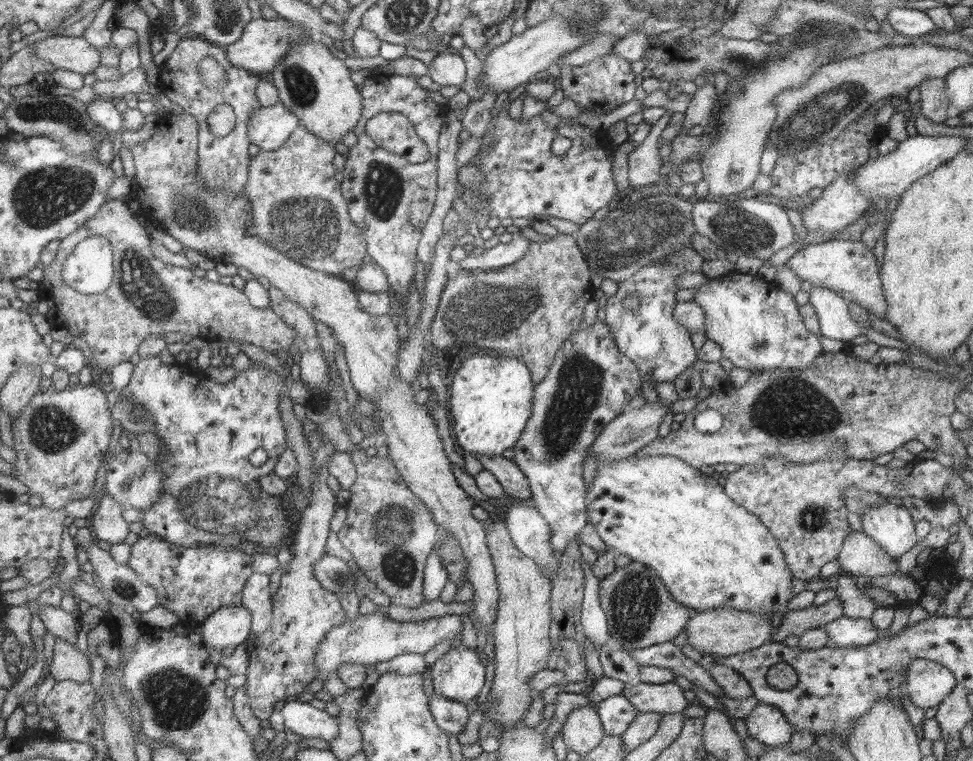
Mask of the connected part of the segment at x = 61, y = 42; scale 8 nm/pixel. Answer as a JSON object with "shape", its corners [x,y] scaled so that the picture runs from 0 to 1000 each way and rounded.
{"shape":[[[71,45],[52,46],[34,58],[36,72],[54,89],[65,89],[86,100],[99,92],[102,84],[102,67],[86,49],[73,49]]]}

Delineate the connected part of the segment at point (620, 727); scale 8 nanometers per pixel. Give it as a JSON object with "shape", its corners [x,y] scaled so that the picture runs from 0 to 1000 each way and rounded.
{"shape":[[[641,913],[628,915],[610,926],[625,967],[638,967],[659,937]]]}

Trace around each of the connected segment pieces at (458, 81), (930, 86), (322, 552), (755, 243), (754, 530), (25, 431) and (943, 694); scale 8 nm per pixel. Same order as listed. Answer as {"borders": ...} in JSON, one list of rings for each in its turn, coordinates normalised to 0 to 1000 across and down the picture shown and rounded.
{"borders":[[[[453,67],[442,83],[440,100],[453,113],[473,114],[479,105],[479,84],[469,67]]],[[[953,102],[946,110],[946,146],[952,155],[962,163],[968,163],[974,156],[974,131],[971,104]]],[[[331,614],[322,631],[319,662],[309,673],[304,700],[299,712],[300,736],[288,762],[288,771],[281,781],[281,811],[273,830],[258,842],[256,873],[251,903],[261,941],[275,946],[284,922],[294,915],[314,915],[314,901],[328,890],[324,859],[329,845],[341,827],[357,816],[356,803],[348,784],[332,773],[323,757],[323,742],[336,729],[335,711],[339,683],[343,678],[345,647],[336,636],[338,618]]],[[[751,259],[744,264],[724,260],[711,272],[711,286],[717,307],[730,313],[738,326],[756,335],[772,336],[781,340],[798,339],[802,327],[812,325],[816,315],[816,297],[810,288],[809,273],[802,271],[799,264],[791,264],[783,259],[773,260]]],[[[677,598],[663,602],[647,601],[645,603],[630,604],[615,614],[608,637],[603,645],[603,682],[609,689],[617,707],[622,712],[623,717],[629,717],[635,723],[637,728],[642,728],[652,739],[662,740],[662,744],[668,745],[674,750],[684,767],[690,784],[695,791],[706,796],[708,800],[724,804],[728,802],[740,799],[755,799],[756,802],[771,802],[773,807],[785,807],[790,802],[799,803],[807,800],[811,788],[814,788],[816,778],[814,778],[813,760],[817,756],[813,750],[813,745],[809,742],[808,729],[805,727],[805,719],[802,717],[801,708],[793,702],[793,698],[772,671],[761,665],[747,645],[742,644],[742,639],[738,639],[738,633],[734,631],[732,624],[724,625],[719,616],[709,612],[701,603],[695,602],[693,598]]],[[[97,502],[90,507],[74,506],[60,514],[53,509],[40,514],[17,547],[12,565],[15,577],[17,608],[16,627],[31,643],[30,650],[41,652],[44,662],[53,669],[64,669],[75,657],[92,652],[99,631],[99,618],[105,610],[107,594],[111,591],[115,576],[115,547],[109,528],[109,518],[103,510],[97,510]]],[[[941,865],[932,880],[931,912],[946,930],[964,928],[976,915],[984,891],[969,871]]]]}

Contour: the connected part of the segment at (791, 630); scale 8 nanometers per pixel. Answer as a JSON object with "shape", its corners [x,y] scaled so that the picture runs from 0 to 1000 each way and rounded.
{"shape":[[[858,783],[853,791],[826,800],[808,802],[791,844],[804,845],[812,834],[824,836],[829,828],[847,824],[851,817],[867,809],[865,786]]]}

